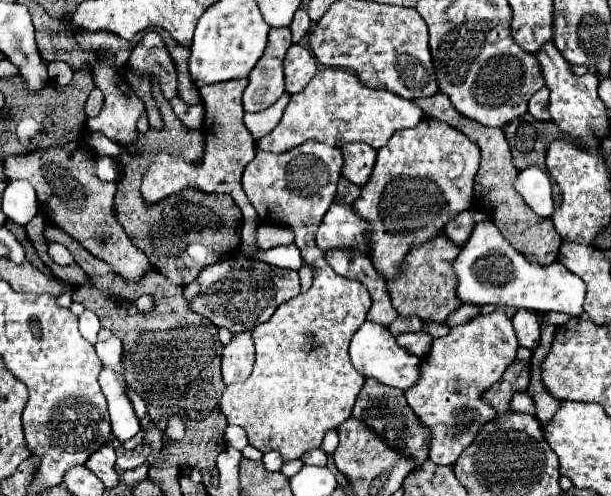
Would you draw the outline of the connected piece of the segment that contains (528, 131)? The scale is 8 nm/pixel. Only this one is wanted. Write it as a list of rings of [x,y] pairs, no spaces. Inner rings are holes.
[[[526,112],[520,118],[508,122],[502,130],[510,144],[518,170],[524,170],[528,166],[538,166],[546,170],[546,146],[552,138],[556,138],[556,134],[560,134],[560,130],[556,130],[552,122],[536,120],[532,114]]]

